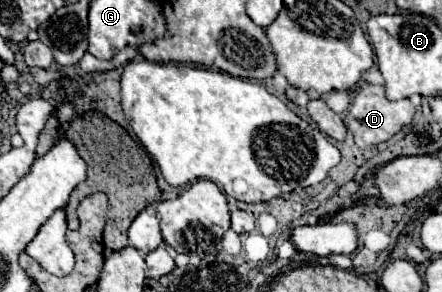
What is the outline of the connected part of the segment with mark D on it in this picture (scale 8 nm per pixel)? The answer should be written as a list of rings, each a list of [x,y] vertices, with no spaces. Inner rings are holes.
[[[364,85],[358,95],[352,101],[352,107],[346,113],[346,125],[354,135],[354,141],[358,147],[362,149],[370,149],[378,143],[388,141],[390,137],[394,137],[402,127],[406,127],[412,117],[414,117],[414,105],[410,103],[410,99],[400,99],[400,101],[388,101],[384,97],[384,87],[382,85]]]

